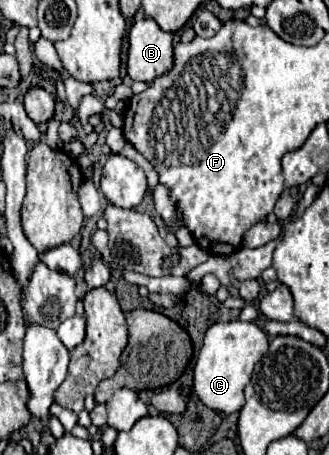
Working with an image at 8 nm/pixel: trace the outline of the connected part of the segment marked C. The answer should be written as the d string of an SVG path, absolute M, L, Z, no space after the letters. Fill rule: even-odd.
M216 322L206 330L204 346L194 366L194 390L198 398L212 410L232 414L244 406L244 388L252 378L252 370L268 350L266 332L254 322Z

